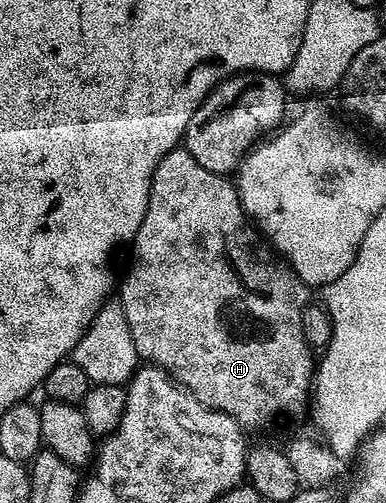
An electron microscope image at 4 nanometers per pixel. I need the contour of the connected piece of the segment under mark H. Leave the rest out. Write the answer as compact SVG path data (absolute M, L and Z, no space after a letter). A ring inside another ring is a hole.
M185 147L174 149L164 155L150 181L148 207L132 242L134 258L131 259L130 270L122 281L120 294L124 315L128 319L128 327L132 331L132 339L136 343L139 358L146 363L153 362L173 379L175 385L182 386L209 409L226 413L232 419L236 419L246 431L266 429L277 417L300 416L302 404L310 397L310 384L313 381L315 384L316 381L316 357L310 354L310 345L306 342L306 329L302 326L302 308L309 303L311 290L298 278L296 271L290 268L277 252L272 251L265 240L259 237L258 241L257 236L259 237L259 234L248 224L235 182L221 173L208 171L208 167L200 167L200 163L192 159L192 155Z

